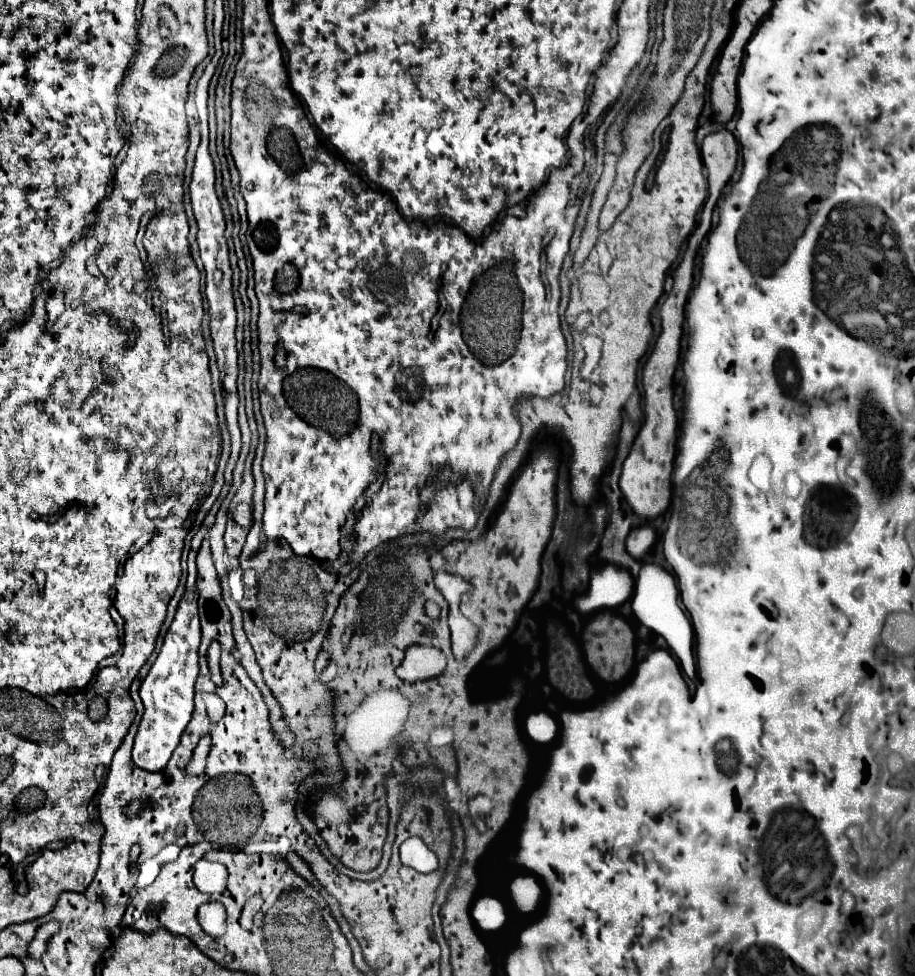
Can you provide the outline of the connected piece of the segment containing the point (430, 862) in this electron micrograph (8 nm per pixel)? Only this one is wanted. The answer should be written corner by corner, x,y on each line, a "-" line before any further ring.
418,837
404,841
404,845
400,847
400,861
420,873
432,873
438,869
438,857

